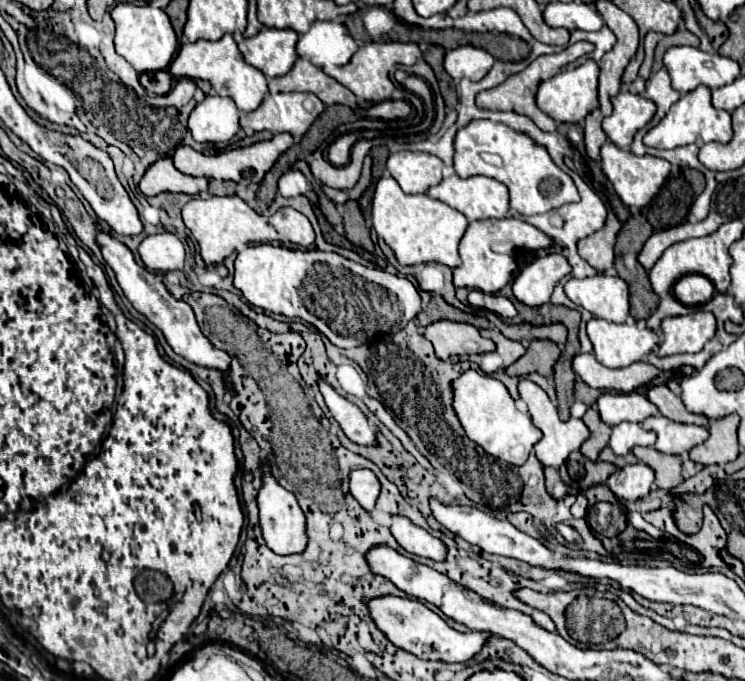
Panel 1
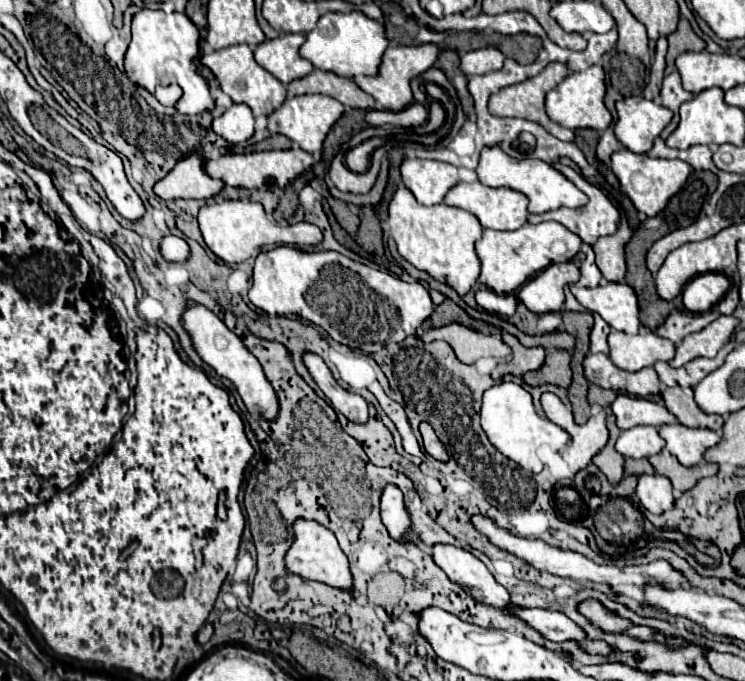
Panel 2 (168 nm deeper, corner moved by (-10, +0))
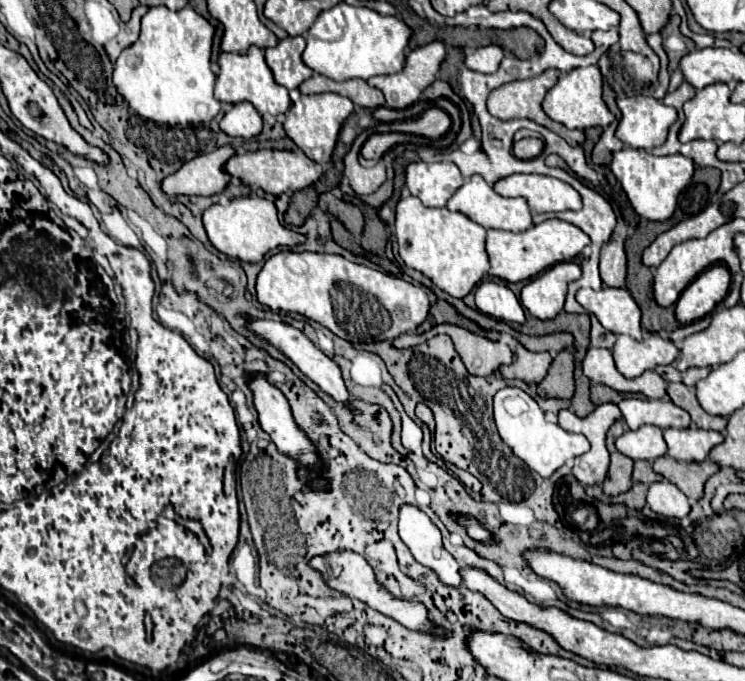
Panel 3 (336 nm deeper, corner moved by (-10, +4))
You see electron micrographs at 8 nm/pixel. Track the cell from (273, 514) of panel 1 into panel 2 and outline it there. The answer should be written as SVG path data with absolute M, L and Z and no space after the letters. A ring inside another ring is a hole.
M299 520L293 524L293 528L295 528L295 542L293 542L293 546L285 558L287 570L291 574L305 578L305 580L315 580L315 582L327 584L331 588L351 592L353 590L353 576L351 576L349 560L343 554L335 534L331 530L319 526L317 522L311 522L311 520Z

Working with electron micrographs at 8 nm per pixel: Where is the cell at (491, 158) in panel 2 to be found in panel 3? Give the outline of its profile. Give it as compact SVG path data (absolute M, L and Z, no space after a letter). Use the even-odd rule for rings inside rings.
M511 174L493 184L493 190L501 196L523 196L531 212L561 212L579 210L579 192L563 180L543 174Z

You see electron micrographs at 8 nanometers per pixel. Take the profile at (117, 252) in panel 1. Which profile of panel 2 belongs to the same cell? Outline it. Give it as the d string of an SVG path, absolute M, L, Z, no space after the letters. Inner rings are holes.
M187 302L187 306L189 308L183 314L183 326L191 334L199 356L209 366L213 366L219 376L233 382L233 386L237 388L239 396L243 398L249 414L255 420L273 422L279 414L279 398L277 398L277 392L273 390L271 382L267 380L259 360L243 346L243 342L239 342L239 336L235 336L231 330L227 330L227 326L223 326L223 322L215 314L211 314L211 310L207 310L205 306L195 306L195 302Z

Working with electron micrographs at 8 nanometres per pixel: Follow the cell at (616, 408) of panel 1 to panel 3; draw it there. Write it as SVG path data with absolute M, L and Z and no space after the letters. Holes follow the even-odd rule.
M623 398L619 404L623 420L631 430L637 430L641 424L653 424L659 428L687 428L691 418L685 410L675 406L669 398L665 400L647 400L647 398Z

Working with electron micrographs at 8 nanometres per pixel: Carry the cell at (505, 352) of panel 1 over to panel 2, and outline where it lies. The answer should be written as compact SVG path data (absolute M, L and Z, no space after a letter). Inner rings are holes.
M503 332L503 342L511 346L513 350L513 358L501 366L497 366L497 370L493 372L493 378L499 380L505 374L513 374L513 376L523 376L525 372L531 370L539 370L545 362L545 350L543 348L525 348L515 336Z

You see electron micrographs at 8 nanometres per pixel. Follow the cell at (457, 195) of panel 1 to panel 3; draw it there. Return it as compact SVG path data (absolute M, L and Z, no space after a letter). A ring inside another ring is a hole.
M471 176L466 179L467 182L447 202L447 208L451 212L463 212L483 228L499 228L509 232L523 232L533 224L525 198L503 198L481 176Z

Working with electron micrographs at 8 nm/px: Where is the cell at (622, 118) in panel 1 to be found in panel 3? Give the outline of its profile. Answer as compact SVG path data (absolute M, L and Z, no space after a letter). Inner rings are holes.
M651 96L621 98L617 106L623 114L617 126L617 138L631 148L651 150L661 146L669 126L677 120L677 110L673 106L665 106Z

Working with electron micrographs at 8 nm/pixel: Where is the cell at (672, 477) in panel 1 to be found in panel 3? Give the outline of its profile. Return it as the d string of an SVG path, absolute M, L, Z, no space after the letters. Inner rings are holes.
M661 456L653 462L653 470L661 476L665 476L669 482L679 486L683 494L695 502L703 496L703 484L709 476L713 476L719 466L715 462L703 460L703 462L675 462L669 456Z

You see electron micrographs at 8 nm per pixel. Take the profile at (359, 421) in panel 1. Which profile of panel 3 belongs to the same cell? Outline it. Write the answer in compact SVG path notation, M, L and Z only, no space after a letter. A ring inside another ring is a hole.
M249 320L249 328L259 334L261 338L265 338L267 342L271 342L275 348L279 348L289 360L293 360L293 364L307 376L311 378L325 394L329 394L335 402L339 404L351 404L351 394L341 378L341 370L339 366L329 358L325 356L301 330L289 326L289 324L283 324L283 322L273 322L273 320Z

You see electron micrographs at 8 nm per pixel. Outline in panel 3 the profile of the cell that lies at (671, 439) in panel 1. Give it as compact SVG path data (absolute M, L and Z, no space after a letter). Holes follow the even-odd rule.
M697 426L689 428L667 428L665 430L667 456L681 462L701 462L707 458L709 450L723 442L723 434L715 430L701 430Z

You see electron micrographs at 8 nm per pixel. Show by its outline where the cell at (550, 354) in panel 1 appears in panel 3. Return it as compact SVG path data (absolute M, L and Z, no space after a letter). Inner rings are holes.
M563 350L553 358L547 376L537 384L537 394L543 398L571 398L573 390L573 354Z

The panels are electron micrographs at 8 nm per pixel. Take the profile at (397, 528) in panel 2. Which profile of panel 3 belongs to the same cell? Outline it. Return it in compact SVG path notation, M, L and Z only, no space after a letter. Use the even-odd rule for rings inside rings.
M403 504L399 508L399 538L411 550L413 558L423 566L431 568L445 584L461 586L461 576L457 574L459 564L443 548L439 528L429 520L425 512L417 506Z

